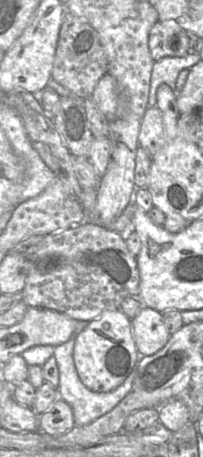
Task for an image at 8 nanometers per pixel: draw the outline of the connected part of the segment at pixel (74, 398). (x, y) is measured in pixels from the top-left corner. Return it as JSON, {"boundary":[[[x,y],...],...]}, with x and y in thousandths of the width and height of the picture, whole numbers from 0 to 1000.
{"boundary":[[[379,702],[374,718],[345,742],[271,757],[261,779],[276,786],[291,810],[291,840],[281,845],[286,869],[330,880],[360,902],[369,932],[404,932],[448,926],[468,917],[537,902],[562,893],[645,853],[665,825],[665,805],[576,849],[532,858],[463,858],[433,851],[394,832],[360,788],[360,764],[379,733],[419,720],[438,705]]]}

